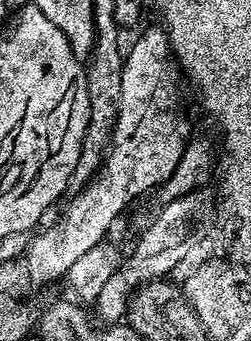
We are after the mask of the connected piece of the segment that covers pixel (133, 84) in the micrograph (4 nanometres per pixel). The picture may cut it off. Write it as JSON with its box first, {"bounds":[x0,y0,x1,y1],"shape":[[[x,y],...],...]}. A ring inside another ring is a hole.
{"bounds":[25,25,191,286],"shape":[[[160,25],[147,27],[137,43],[130,50],[128,47],[121,71],[123,96],[105,163],[81,193],[68,199],[61,219],[51,223],[42,234],[34,233],[33,243],[25,250],[25,270],[37,286],[61,280],[79,256],[105,240],[117,217],[136,198],[155,191],[175,172],[191,141],[189,118],[177,91],[179,67],[169,46],[169,35]]]}

